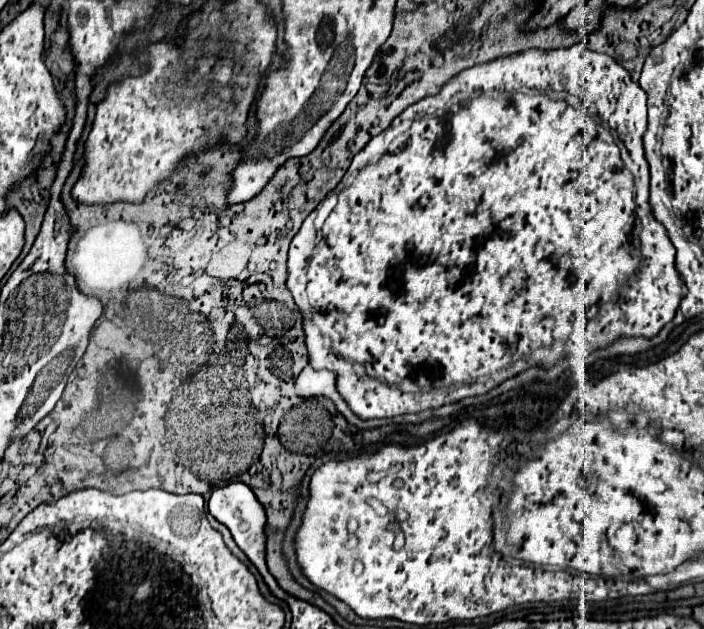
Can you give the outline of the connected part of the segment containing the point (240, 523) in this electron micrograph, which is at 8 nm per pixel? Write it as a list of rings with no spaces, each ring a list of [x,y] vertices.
[[[241,481],[227,483],[227,485],[223,485],[223,487],[219,487],[211,493],[211,499],[209,499],[207,507],[209,507],[209,513],[217,521],[225,523],[231,529],[235,543],[247,555],[247,559],[259,569],[265,583],[271,583],[271,585],[277,583],[275,577],[269,573],[267,563],[265,563],[265,553],[267,553],[267,515],[265,515],[265,507],[259,503],[259,499],[251,491],[251,487],[241,483]]]

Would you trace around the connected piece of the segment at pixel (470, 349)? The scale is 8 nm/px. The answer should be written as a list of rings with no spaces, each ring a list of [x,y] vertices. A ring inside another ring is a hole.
[[[575,43],[575,45],[571,45],[571,47],[567,47],[567,49],[549,49],[549,51],[545,51],[545,49],[529,49],[529,51],[521,51],[521,53],[515,53],[515,55],[503,55],[503,57],[497,57],[497,59],[493,59],[493,61],[487,61],[487,63],[479,63],[479,65],[475,65],[475,67],[471,67],[471,69],[465,69],[465,71],[461,71],[461,73],[457,73],[457,75],[455,75],[455,77],[451,77],[451,79],[449,79],[449,81],[447,81],[447,83],[445,83],[445,85],[443,85],[443,89],[441,89],[441,91],[439,91],[439,93],[437,93],[437,95],[431,95],[431,97],[425,97],[425,99],[421,99],[421,101],[417,101],[417,103],[415,103],[415,105],[411,105],[411,107],[407,107],[407,109],[405,109],[405,111],[403,111],[403,113],[401,113],[401,114],[400,114],[400,115],[399,115],[399,116],[398,116],[398,117],[396,117],[396,118],[395,118],[395,119],[394,119],[394,120],[393,120],[393,122],[392,122],[392,123],[391,123],[391,125],[389,125],[389,127],[387,127],[387,129],[385,129],[385,131],[381,131],[381,133],[379,133],[379,135],[377,135],[377,137],[373,137],[373,139],[371,139],[371,141],[369,141],[369,143],[367,143],[367,145],[365,145],[365,147],[363,147],[363,149],[361,149],[361,151],[359,151],[359,153],[357,153],[357,155],[355,155],[355,157],[353,157],[353,161],[351,161],[351,165],[350,165],[350,167],[349,167],[349,169],[348,169],[348,171],[347,171],[347,172],[354,172],[354,175],[355,175],[355,176],[356,176],[356,174],[357,174],[357,177],[355,177],[355,181],[353,181],[353,183],[351,183],[351,185],[349,185],[349,187],[346,187],[346,184],[345,184],[345,182],[344,182],[344,180],[343,180],[343,181],[341,181],[341,182],[340,182],[340,183],[339,183],[339,184],[338,184],[338,185],[337,185],[337,187],[336,187],[336,188],[335,188],[335,189],[334,189],[334,190],[333,190],[333,191],[332,191],[332,193],[329,193],[329,195],[328,195],[328,196],[330,196],[330,195],[332,195],[332,194],[333,194],[333,193],[336,193],[336,194],[339,194],[339,203],[337,203],[337,207],[335,207],[335,209],[333,209],[333,211],[331,211],[331,213],[329,213],[329,217],[327,217],[327,219],[325,219],[325,223],[323,223],[323,227],[321,227],[321,231],[319,231],[319,235],[317,235],[317,229],[315,229],[315,227],[313,227],[313,219],[315,219],[315,213],[311,213],[311,215],[309,215],[309,217],[307,217],[307,219],[305,219],[305,221],[303,221],[303,227],[301,227],[301,229],[299,229],[299,233],[297,233],[297,235],[295,235],[295,237],[293,237],[293,241],[291,241],[291,247],[289,247],[289,261],[287,261],[287,275],[293,275],[293,277],[295,277],[295,279],[291,279],[291,277],[289,277],[289,279],[287,279],[287,289],[289,289],[289,291],[303,291],[303,289],[305,289],[305,285],[307,285],[307,297],[309,297],[309,301],[307,301],[307,303],[311,303],[311,305],[313,305],[313,307],[311,307],[311,323],[315,323],[315,325],[317,325],[317,327],[319,327],[319,331],[325,331],[325,333],[327,333],[327,335],[319,335],[319,331],[315,331],[315,325],[307,325],[307,309],[303,309],[303,305],[301,305],[301,313],[303,313],[303,331],[305,331],[305,345],[307,345],[307,353],[309,353],[309,365],[311,365],[311,367],[313,367],[313,369],[329,369],[329,371],[333,371],[333,373],[335,373],[335,375],[337,375],[337,391],[339,391],[339,393],[341,393],[341,397],[343,397],[343,399],[345,399],[345,403],[347,403],[347,405],[349,405],[349,409],[351,409],[351,411],[353,411],[353,413],[355,413],[355,415],[357,415],[357,417],[359,417],[359,419],[387,419],[387,417],[397,417],[397,415],[405,415],[405,413],[421,413],[421,411],[425,411],[425,409],[439,409],[439,407],[443,407],[443,405],[447,405],[447,403],[453,403],[453,401],[459,401],[459,399],[463,399],[463,397],[471,397],[471,395],[485,395],[485,393],[489,393],[489,391],[491,391],[491,389],[495,389],[495,387],[497,387],[497,385],[499,385],[499,381],[501,381],[501,379],[499,379],[499,377],[505,377],[505,379],[509,379],[509,377],[511,377],[511,375],[517,375],[517,373],[521,373],[521,371],[525,371],[525,369],[529,369],[529,367],[533,367],[533,365],[541,365],[541,367],[545,367],[545,369],[549,369],[549,367],[551,367],[551,363],[549,363],[549,361],[547,361],[547,359],[543,359],[543,357],[537,357],[537,359],[531,359],[531,355],[533,355],[533,353],[535,353],[535,351],[539,351],[539,349],[547,349],[547,347],[553,347],[553,345],[555,345],[555,343],[561,343],[561,345],[563,345],[563,347],[567,347],[567,353],[569,353],[569,356],[571,356],[571,355],[572,355],[572,354],[573,354],[573,351],[578,351],[578,350],[577,350],[577,349],[578,349],[578,348],[579,348],[579,349],[582,349],[582,350],[583,350],[583,349],[584,349],[584,356],[587,356],[587,354],[590,354],[590,353],[591,353],[591,352],[593,352],[593,351],[595,351],[595,350],[597,350],[597,349],[601,349],[601,348],[604,348],[604,347],[607,347],[607,346],[609,346],[609,345],[613,345],[613,343],[615,343],[615,341],[617,341],[617,339],[621,339],[621,337],[643,337],[643,339],[653,339],[653,337],[655,337],[655,335],[657,335],[657,333],[659,333],[659,331],[661,331],[661,329],[663,329],[663,327],[665,327],[665,325],[667,325],[667,323],[669,323],[669,321],[671,321],[671,319],[673,319],[673,317],[675,317],[675,311],[677,311],[677,309],[679,309],[679,303],[681,303],[681,299],[683,299],[683,295],[685,295],[685,293],[687,293],[687,287],[685,287],[685,281],[683,281],[683,277],[681,277],[681,273],[679,273],[679,271],[677,271],[677,265],[675,265],[675,247],[673,247],[673,243],[671,243],[671,239],[669,239],[669,238],[668,238],[668,235],[667,235],[667,231],[666,231],[666,229],[665,229],[665,228],[664,228],[664,226],[663,226],[663,225],[661,225],[661,223],[659,223],[659,221],[657,221],[657,219],[655,219],[655,217],[653,217],[653,209],[651,209],[651,205],[649,205],[649,163],[647,163],[647,159],[645,159],[645,149],[643,149],[643,133],[645,133],[645,131],[647,131],[647,93],[645,93],[645,91],[643,91],[643,89],[641,89],[641,85],[639,85],[639,83],[633,83],[633,79],[631,79],[631,75],[629,75],[629,71],[627,71],[627,69],[625,69],[625,67],[621,67],[621,65],[619,65],[619,63],[617,63],[617,61],[615,61],[615,59],[611,59],[611,57],[609,57],[609,55],[605,55],[605,53],[595,53],[595,51],[591,51],[591,49],[587,49],[587,47],[583,47],[583,45],[581,45],[581,43]],[[522,85],[527,85],[527,87],[537,87],[537,89],[539,89],[539,91],[537,91],[537,93],[533,93],[533,95],[529,95],[529,93],[521,93],[521,91],[519,91],[519,89],[520,89],[520,88],[521,88],[521,87],[522,87]],[[547,85],[551,85],[551,87],[553,87],[553,91],[555,91],[555,93],[559,93],[559,91],[563,91],[563,89],[565,89],[565,91],[567,91],[567,93],[575,93],[575,95],[581,95],[581,99],[583,99],[583,105],[585,105],[585,109],[587,109],[587,111],[591,111],[591,115],[601,115],[601,117],[603,117],[603,119],[605,119],[605,121],[609,121],[609,125],[611,125],[611,127],[615,127],[615,129],[617,129],[617,131],[619,131],[619,133],[621,133],[621,135],[623,135],[623,143],[625,143],[625,147],[627,147],[627,149],[629,149],[629,153],[631,153],[631,159],[633,159],[633,165],[631,165],[631,171],[635,171],[635,183],[633,183],[633,173],[631,173],[631,171],[629,171],[629,169],[627,169],[627,167],[625,167],[625,163],[623,163],[623,159],[621,159],[621,149],[619,149],[619,145],[617,145],[617,141],[615,141],[615,137],[613,137],[613,135],[611,135],[611,133],[599,133],[599,131],[597,131],[597,133],[591,133],[591,127],[593,127],[593,125],[595,125],[595,127],[597,127],[597,123],[595,123],[595,119],[591,119],[591,115],[589,115],[589,117],[585,117],[585,119],[583,119],[583,121],[577,121],[577,115],[567,115],[567,103],[565,103],[565,101],[561,101],[561,99],[557,99],[557,97],[555,97],[555,95],[553,95],[553,93],[549,93],[549,91],[545,91],[545,89],[547,89]],[[475,87],[495,87],[495,89],[499,89],[499,95],[497,95],[497,97],[495,97],[495,89],[489,89],[489,91],[483,91],[483,89],[475,89]],[[415,111],[435,111],[435,113],[431,113],[431,115],[417,115],[417,117],[415,117]],[[635,201],[637,201],[637,203],[639,203],[639,219],[641,219],[641,227],[639,227],[639,229],[637,229],[637,233],[635,233],[635,235],[639,235],[639,239],[643,239],[643,243],[641,243],[641,251],[643,251],[643,255],[641,255],[641,264],[640,264],[640,267],[639,267],[639,265],[637,265],[637,261],[639,261],[639,257],[633,257],[633,233],[631,233],[631,231],[633,231],[633,225],[635,225],[635,217],[637,217],[637,205],[635,205]],[[637,274],[638,274],[638,278],[639,278],[639,283],[635,283],[635,279],[633,279],[633,277],[635,277],[635,275],[637,275]],[[599,297],[605,297],[605,299],[606,299],[606,303],[604,303],[604,302],[603,302],[603,301],[601,301],[601,298],[600,298],[600,299],[599,299]],[[355,375],[357,375],[357,377],[359,377],[359,379],[367,379],[367,383],[355,383]]]

